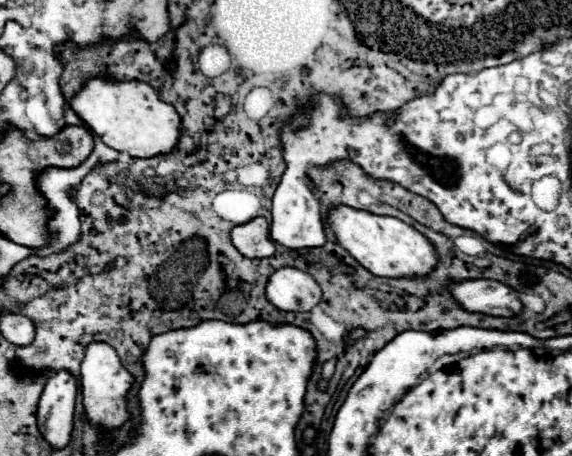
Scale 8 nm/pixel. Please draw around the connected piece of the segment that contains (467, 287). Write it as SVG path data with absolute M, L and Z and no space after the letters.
M470 279L462 283L450 283L448 289L464 309L492 317L520 315L524 307L518 291L500 281Z

